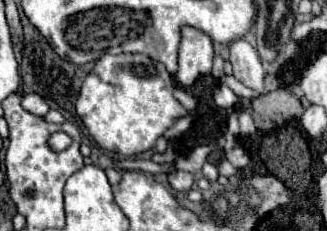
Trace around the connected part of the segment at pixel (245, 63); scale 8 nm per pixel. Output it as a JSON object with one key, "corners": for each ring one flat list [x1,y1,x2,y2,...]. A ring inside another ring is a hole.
{"corners":[[245,39,231,43,231,65,235,79,239,79,249,89,253,89,257,95,263,93,267,71,251,43,247,43]]}

